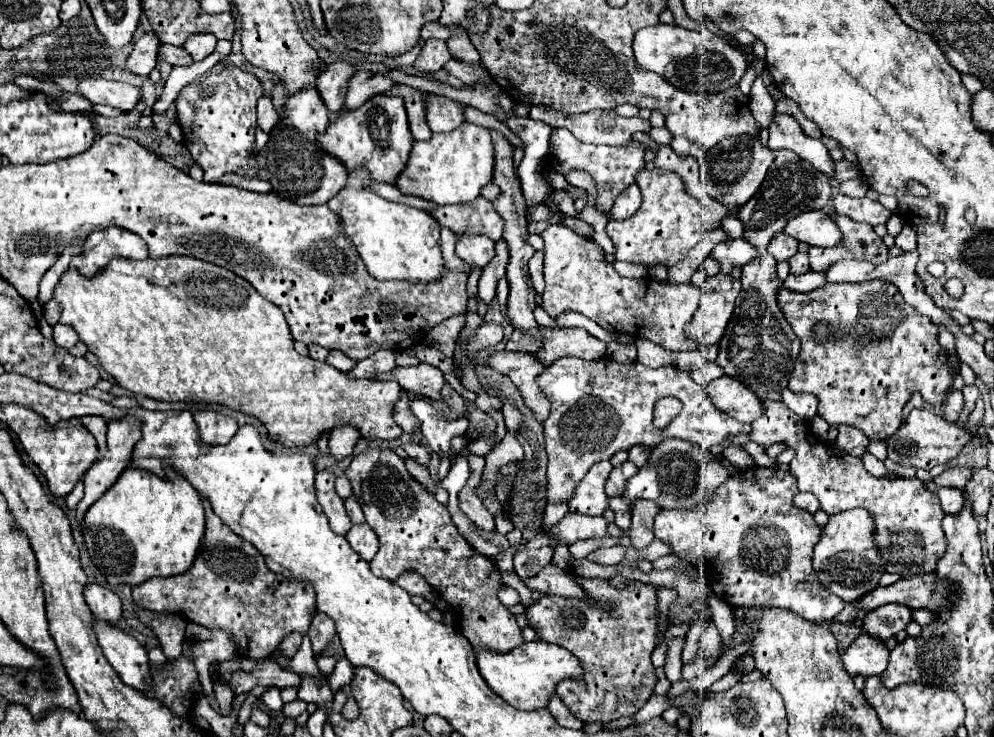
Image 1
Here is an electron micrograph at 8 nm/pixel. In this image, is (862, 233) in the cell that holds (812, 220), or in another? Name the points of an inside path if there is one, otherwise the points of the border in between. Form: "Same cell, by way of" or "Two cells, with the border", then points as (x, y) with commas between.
Two cells, with the border (810, 246), (835, 247), (835, 245), (838, 245), (843, 240), (843, 232), (840, 232), (839, 226), (830, 213)

